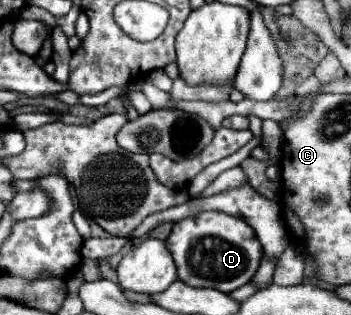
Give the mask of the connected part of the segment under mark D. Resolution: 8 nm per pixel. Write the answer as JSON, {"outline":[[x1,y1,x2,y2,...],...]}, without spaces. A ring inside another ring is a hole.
{"outline":[[202,211,194,217,176,221,166,245,178,267,178,279,192,287,206,287,210,281,210,289,222,293,246,285,258,271,262,259,262,249,258,249,258,239,252,227,222,211]]}

